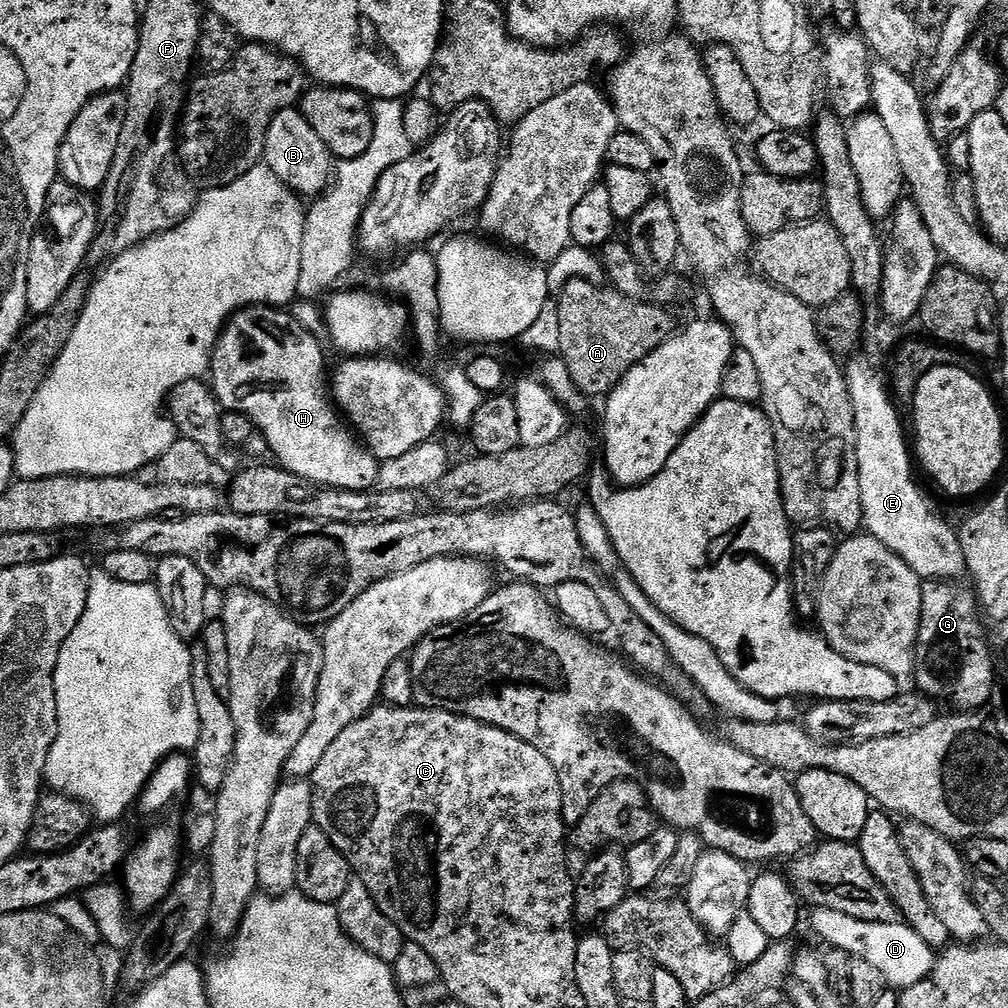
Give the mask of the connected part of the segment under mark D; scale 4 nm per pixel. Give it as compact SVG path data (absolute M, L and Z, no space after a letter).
M819 906L811 910L812 928L825 940L828 948L846 950L849 956L878 966L878 970L882 970L882 975L887 978L893 989L903 990L914 986L932 973L937 953L929 944L922 942L918 934L914 934L909 924L862 922L862 918L850 918L850 914L845 912Z

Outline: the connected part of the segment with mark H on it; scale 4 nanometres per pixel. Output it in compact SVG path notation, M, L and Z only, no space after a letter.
M253 306L251 308L242 308L233 315L232 319L224 326L220 339L216 341L216 349L212 352L212 380L210 387L216 394L216 400L219 402L224 412L241 412L251 418L255 431L264 435L264 440L268 443L270 451L276 455L275 463L288 472L298 474L315 484L325 484L331 488L341 488L342 490L358 490L366 492L377 487L380 478L381 461L376 459L374 453L358 439L357 433L342 419L341 413L335 403L330 399L330 376L324 373L324 348L316 341L316 336L308 328L303 328L294 317L288 313L288 310L281 310L276 306Z

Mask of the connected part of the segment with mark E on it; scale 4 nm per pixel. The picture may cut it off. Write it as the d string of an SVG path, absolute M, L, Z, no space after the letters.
M852 358L846 364L846 379L848 381L848 393L850 394L850 402L854 406L854 426L856 427L856 453L858 454L858 482L862 490L862 510L864 511L863 527L866 529L867 535L878 538L878 542L882 542L882 546L886 546L890 550L894 550L894 554L898 554L898 558L902 558L902 562L906 562L906 566L910 566L910 570L914 570L925 581L929 580L956 580L965 575L966 569L964 567L964 555L962 554L962 546L960 545L960 538L955 527L951 528L946 521L940 516L935 516L932 513L930 505L924 501L924 496L920 493L920 488L916 485L916 480L912 477L912 460L910 455L910 444L904 441L904 428L900 425L901 413L898 411L889 389L886 387L886 380L879 376L878 373L872 369L872 364L868 360L856 360Z

